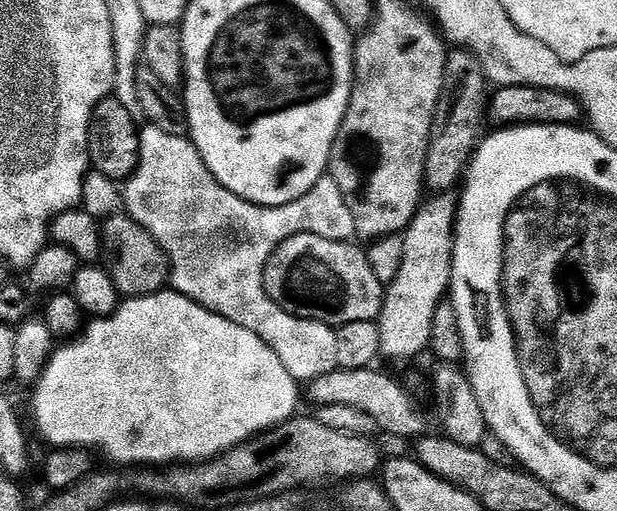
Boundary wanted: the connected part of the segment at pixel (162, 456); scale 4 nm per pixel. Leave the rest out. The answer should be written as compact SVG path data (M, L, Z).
M173 288L149 294L143 298L128 298L119 305L113 314L106 318L96 318L87 321L81 327L75 342L62 346L51 353L47 363L42 367L41 374L37 375L34 386L34 395L30 398L30 414L34 417L34 426L38 434L47 442L50 448L65 448L68 450L85 450L95 455L103 454L110 462L115 462L118 468L170 468L175 464L201 464L227 454L228 451L243 446L245 442L265 434L273 426L289 423L295 417L298 406L299 383L294 381L288 368L280 364L280 356L260 340L248 328L240 328L232 324L224 316L206 310L192 299L186 298Z

